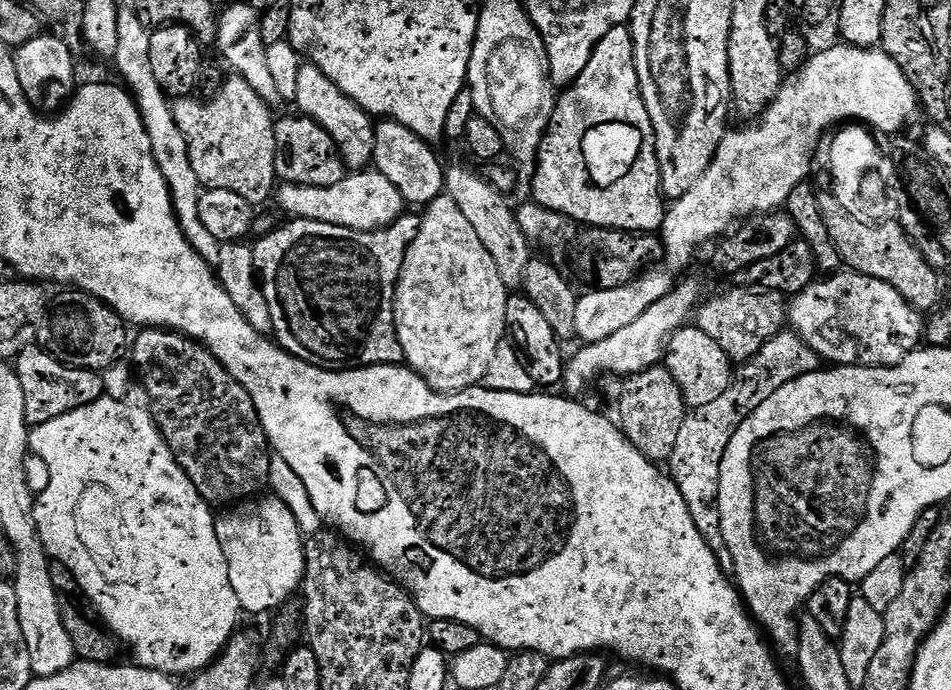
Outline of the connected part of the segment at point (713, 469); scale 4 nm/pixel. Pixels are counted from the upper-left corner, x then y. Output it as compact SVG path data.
M791 330L780 332L774 339L768 340L754 354L754 358L743 361L733 371L732 381L726 394L720 395L715 402L707 406L693 408L682 422L682 430L678 433L678 443L674 446L674 454L670 461L670 475L678 486L682 498L686 498L686 506L698 526L698 530L706 538L706 542L717 554L727 553L726 538L722 538L722 522L718 514L716 499L720 489L722 474L722 458L726 454L726 446L730 446L730 438L746 422L748 416L770 398L786 382L794 382L811 372L821 371L820 355L797 334Z

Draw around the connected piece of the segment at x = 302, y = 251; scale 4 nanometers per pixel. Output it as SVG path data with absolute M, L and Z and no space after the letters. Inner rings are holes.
M405 214L399 216L393 224L387 228L379 228L373 232L363 232L362 230L350 230L346 226L334 226L326 222L314 222L313 220L301 220L292 218L287 221L289 224L273 227L271 232L263 233L259 237L260 241L252 248L256 271L262 277L262 287L266 296L266 301L270 306L270 315L273 318L274 339L280 347L291 356L297 356L300 360L305 360L307 364L317 364L320 368L331 368L333 370L347 370L350 368L369 368L375 364L398 364L405 363L402 342L398 342L396 333L396 319L394 318L394 306L396 305L396 283L400 277L400 271L406 258L406 250L418 238L420 229L420 216Z

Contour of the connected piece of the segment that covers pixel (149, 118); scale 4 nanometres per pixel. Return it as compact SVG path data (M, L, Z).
M127 6L121 7L118 14L118 50L114 57L114 63L116 63L117 70L120 71L121 78L124 79L122 81L123 87L127 89L132 99L136 102L136 108L140 112L144 129L150 138L150 150L154 154L154 162L158 162L158 170L162 170L162 178L166 178L166 186L172 195L172 204L176 207L176 217L180 219L180 227L183 228L192 245L196 247L198 255L208 264L216 266L219 262L221 242L218 238L214 238L214 234L210 234L210 230L206 230L206 225L202 222L202 214L199 213L202 185L198 174L194 174L194 166L190 162L188 143L174 118L169 97L162 90L162 86L158 86L158 78L154 78L154 69L152 63L150 63L151 37L152 32L148 25L142 22L142 18L138 18L136 11Z

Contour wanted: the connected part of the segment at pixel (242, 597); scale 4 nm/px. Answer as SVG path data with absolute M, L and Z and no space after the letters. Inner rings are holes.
M268 495L242 500L216 516L218 546L222 546L222 554L226 554L230 586L234 586L234 594L238 594L238 602L245 613L275 613L301 591L304 583L305 533L292 513L291 503Z

